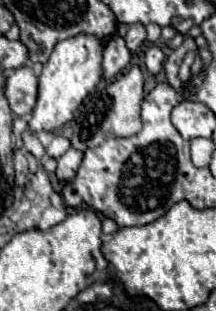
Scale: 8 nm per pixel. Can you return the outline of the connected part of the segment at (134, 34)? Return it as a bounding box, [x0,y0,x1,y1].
[125,25,145,51]

